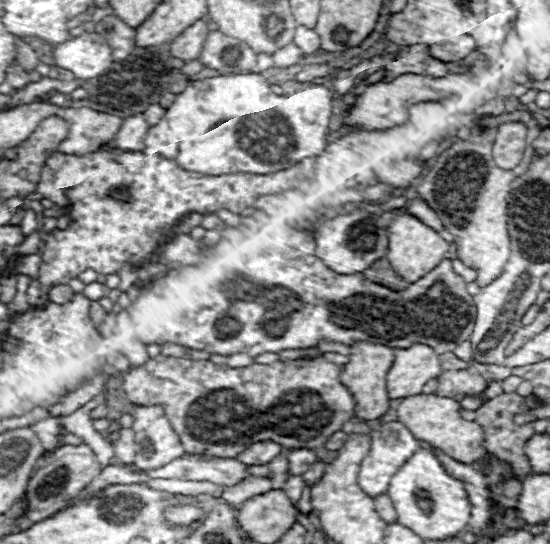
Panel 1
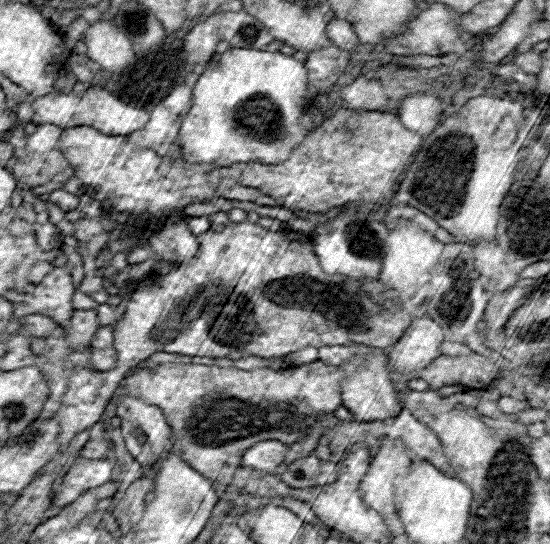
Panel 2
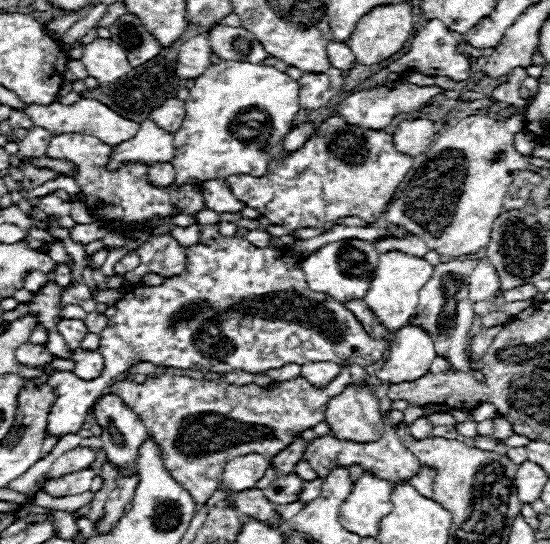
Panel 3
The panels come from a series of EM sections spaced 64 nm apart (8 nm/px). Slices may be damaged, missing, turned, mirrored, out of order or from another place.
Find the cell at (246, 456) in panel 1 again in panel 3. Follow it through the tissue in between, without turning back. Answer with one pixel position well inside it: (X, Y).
(243, 473)

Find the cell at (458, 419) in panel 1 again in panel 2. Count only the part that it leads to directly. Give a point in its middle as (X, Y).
(499, 469)

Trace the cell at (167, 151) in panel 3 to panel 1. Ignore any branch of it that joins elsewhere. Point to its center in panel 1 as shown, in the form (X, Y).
(132, 137)

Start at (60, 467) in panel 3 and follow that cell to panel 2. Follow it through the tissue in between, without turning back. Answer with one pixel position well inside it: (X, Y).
(97, 447)

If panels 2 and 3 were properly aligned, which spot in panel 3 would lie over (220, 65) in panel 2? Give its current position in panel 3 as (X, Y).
(214, 77)

